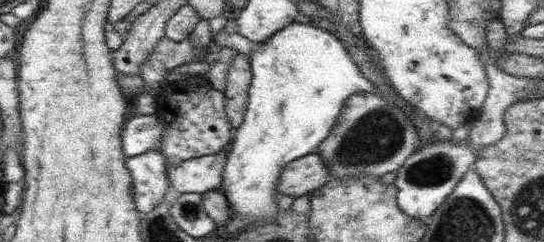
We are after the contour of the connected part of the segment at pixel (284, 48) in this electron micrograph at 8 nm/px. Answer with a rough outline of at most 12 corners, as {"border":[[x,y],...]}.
{"border":[[298,20],[250,56],[223,168],[232,218],[266,224],[283,166],[347,98],[377,93],[331,31]]}

